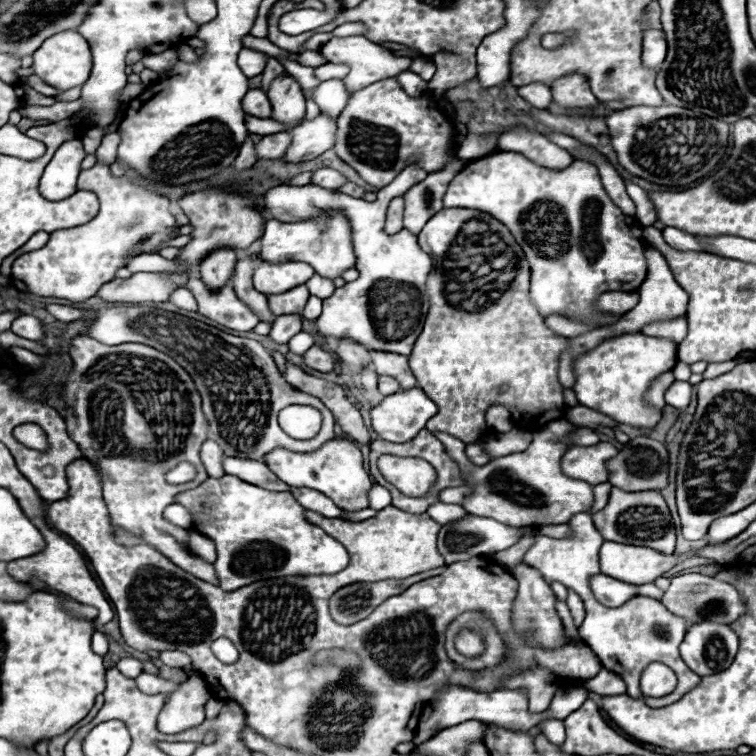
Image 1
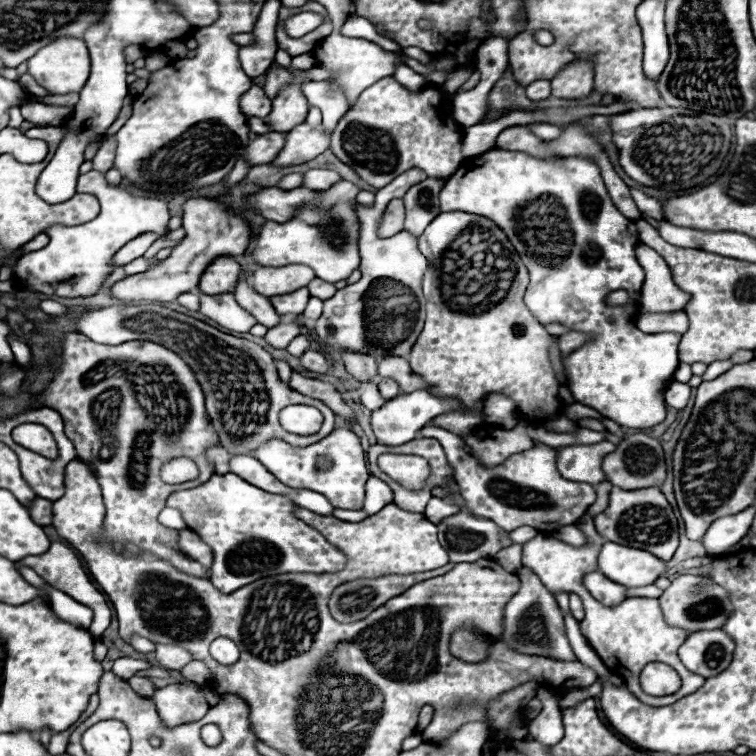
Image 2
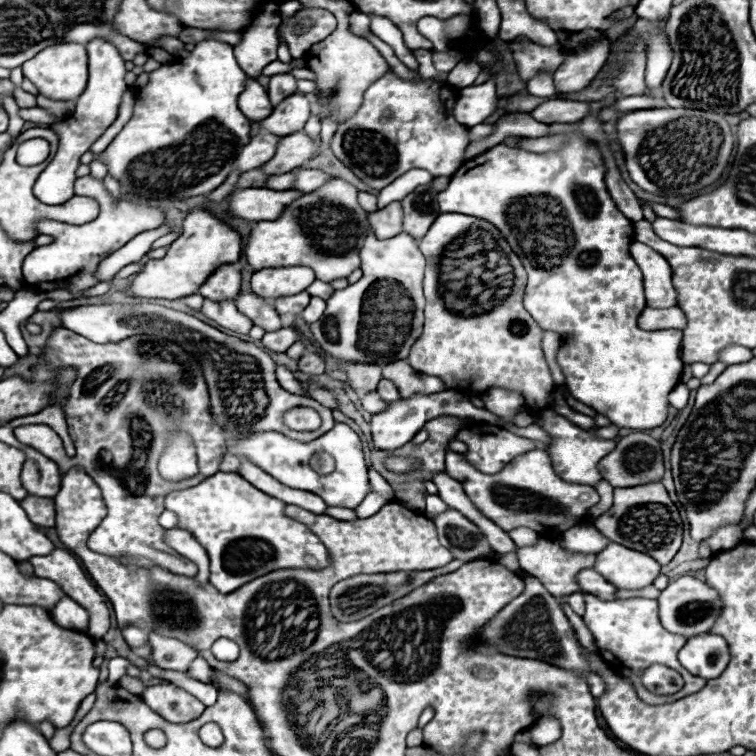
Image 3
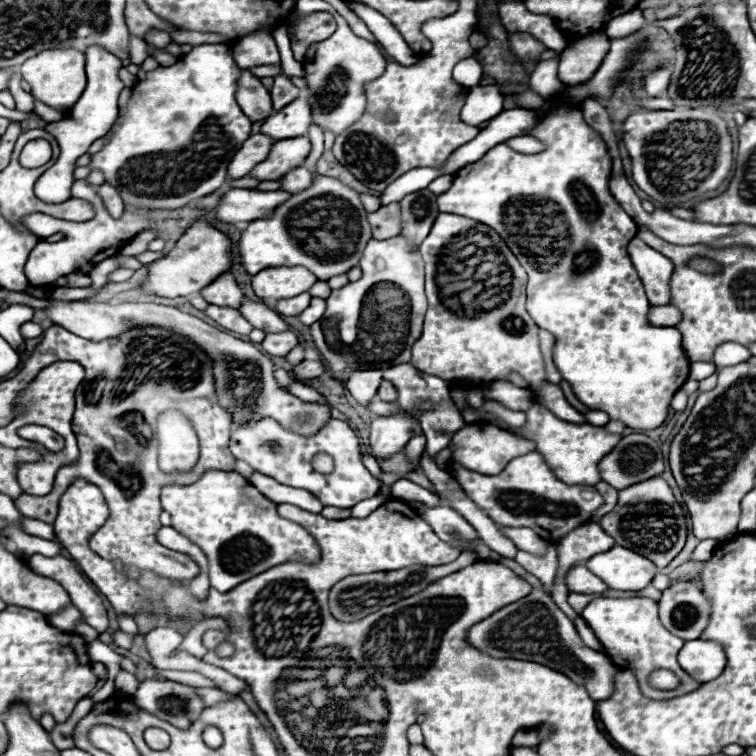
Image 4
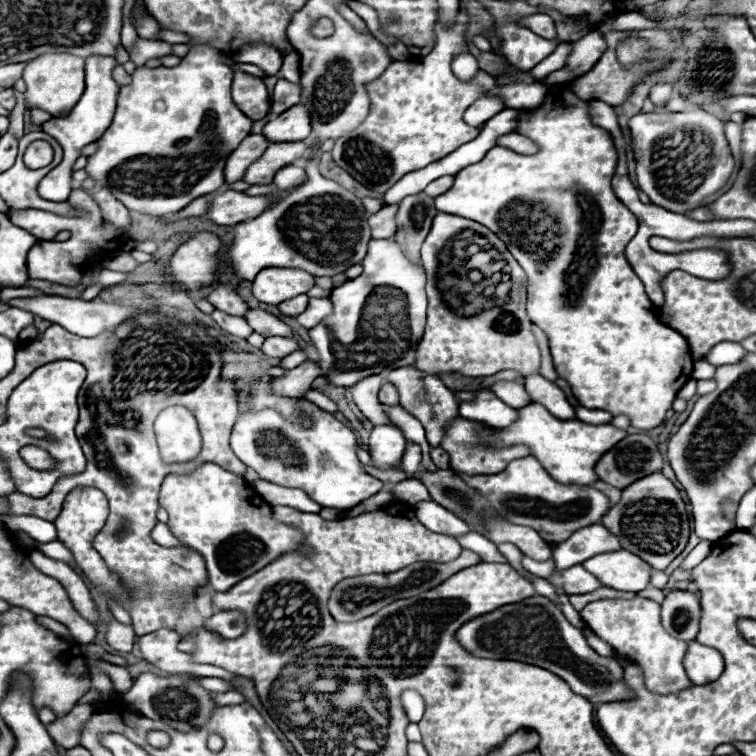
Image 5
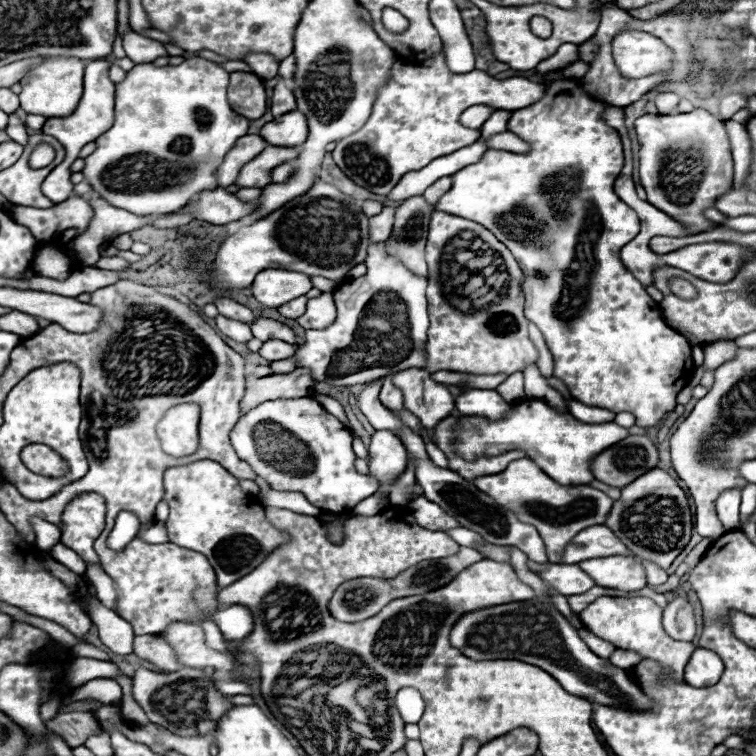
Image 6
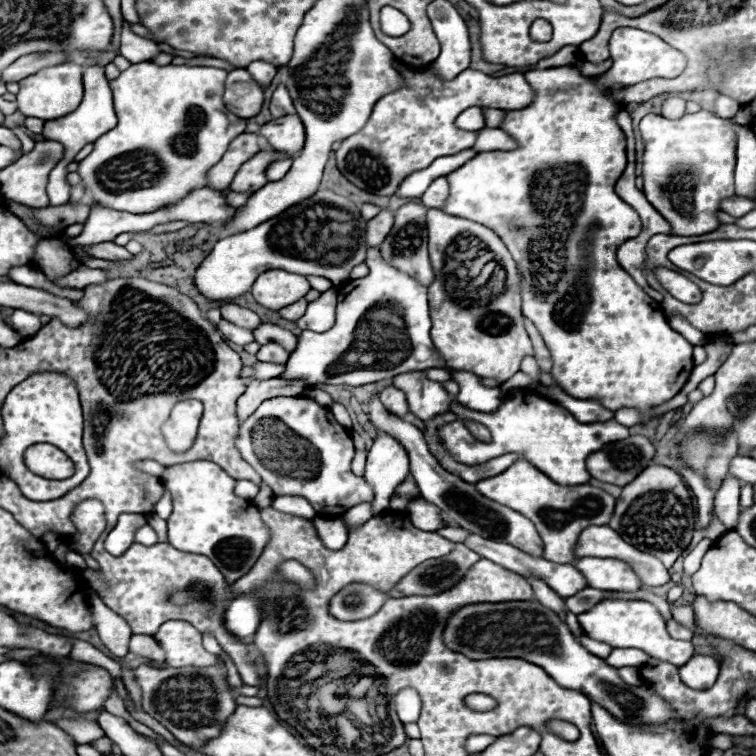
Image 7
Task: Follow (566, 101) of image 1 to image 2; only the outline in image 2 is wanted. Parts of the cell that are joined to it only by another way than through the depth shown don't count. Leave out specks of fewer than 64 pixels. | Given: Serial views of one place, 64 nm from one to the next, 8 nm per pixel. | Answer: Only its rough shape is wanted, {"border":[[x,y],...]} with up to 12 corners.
{"border":[[578,60],[552,78],[556,98],[586,98],[594,62]]}

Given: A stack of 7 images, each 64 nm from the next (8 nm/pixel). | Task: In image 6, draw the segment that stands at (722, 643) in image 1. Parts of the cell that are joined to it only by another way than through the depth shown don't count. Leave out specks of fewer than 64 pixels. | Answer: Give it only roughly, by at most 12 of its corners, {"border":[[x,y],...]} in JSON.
{"border":[[696,648],[684,668],[690,686],[706,688],[722,676],[722,660]]}

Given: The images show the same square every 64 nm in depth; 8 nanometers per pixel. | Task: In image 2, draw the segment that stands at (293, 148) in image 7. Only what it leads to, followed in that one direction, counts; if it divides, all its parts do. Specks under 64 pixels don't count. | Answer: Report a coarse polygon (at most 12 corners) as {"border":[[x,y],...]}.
{"border":[[296,84],[284,86],[272,100],[264,122],[286,134],[302,124],[308,100]]}

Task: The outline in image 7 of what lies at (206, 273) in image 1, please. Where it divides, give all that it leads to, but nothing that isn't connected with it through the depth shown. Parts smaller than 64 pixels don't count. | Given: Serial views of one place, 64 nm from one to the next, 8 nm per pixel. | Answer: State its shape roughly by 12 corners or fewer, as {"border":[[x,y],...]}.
{"border":[[234,304],[220,308],[222,318],[256,330],[262,322],[258,314]]}

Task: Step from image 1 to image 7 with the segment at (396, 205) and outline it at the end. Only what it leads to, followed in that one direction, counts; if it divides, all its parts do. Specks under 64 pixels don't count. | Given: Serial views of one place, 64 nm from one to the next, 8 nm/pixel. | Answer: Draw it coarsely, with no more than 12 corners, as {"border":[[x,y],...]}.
{"border":[[390,210],[368,220],[366,246],[378,248],[394,222]]}

